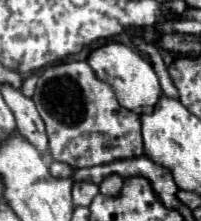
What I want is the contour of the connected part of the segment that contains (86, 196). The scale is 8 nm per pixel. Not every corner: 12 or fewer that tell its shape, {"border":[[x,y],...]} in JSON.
{"border":[[88,181],[72,185],[74,205],[90,205],[98,185]]}

